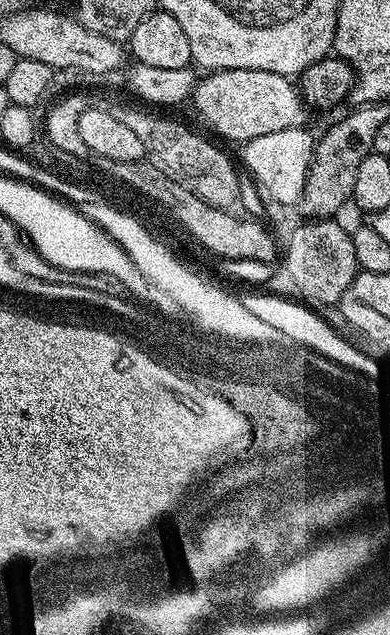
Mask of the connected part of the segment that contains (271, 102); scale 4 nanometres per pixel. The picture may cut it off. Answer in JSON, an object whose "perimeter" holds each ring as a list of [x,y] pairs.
{"perimeter":[[[219,69],[210,72],[196,82],[191,101],[197,104],[198,115],[219,136],[238,143],[259,139],[259,135],[272,135],[274,131],[302,128],[310,113],[300,88],[290,78],[271,71]]]}

